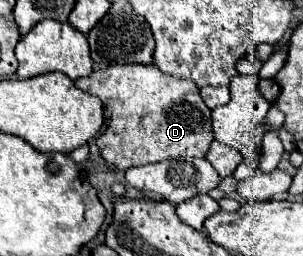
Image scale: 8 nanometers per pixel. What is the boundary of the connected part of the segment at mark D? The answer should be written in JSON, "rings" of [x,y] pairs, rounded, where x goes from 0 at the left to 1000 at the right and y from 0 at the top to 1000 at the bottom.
{"rings":[[[370,254],[343,277],[310,277],[290,301],[251,316],[251,332],[343,402],[343,441],[363,449],[363,480],[350,512],[323,535],[317,566],[330,582],[330,613],[350,629],[363,660],[416,668],[429,652],[521,637],[541,621],[581,613],[673,613],[686,598],[693,559],[706,551],[700,480],[693,480],[693,426],[667,395],[653,340],[634,316],[587,309],[548,285],[528,285],[508,254]]]}

